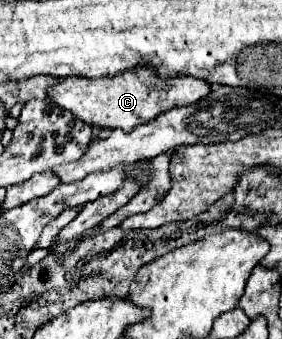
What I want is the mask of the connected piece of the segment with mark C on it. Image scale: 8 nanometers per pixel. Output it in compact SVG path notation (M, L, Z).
M141 66L141 70L127 70L125 74L117 74L113 78L109 76L65 78L57 82L53 88L49 88L49 98L91 126L133 130L139 124L151 122L165 110L177 108L177 104L193 104L199 98L205 98L209 94L209 86L211 84L201 82L201 78L187 78L187 76L173 76L161 80L153 76L151 70L145 70L145 66Z

